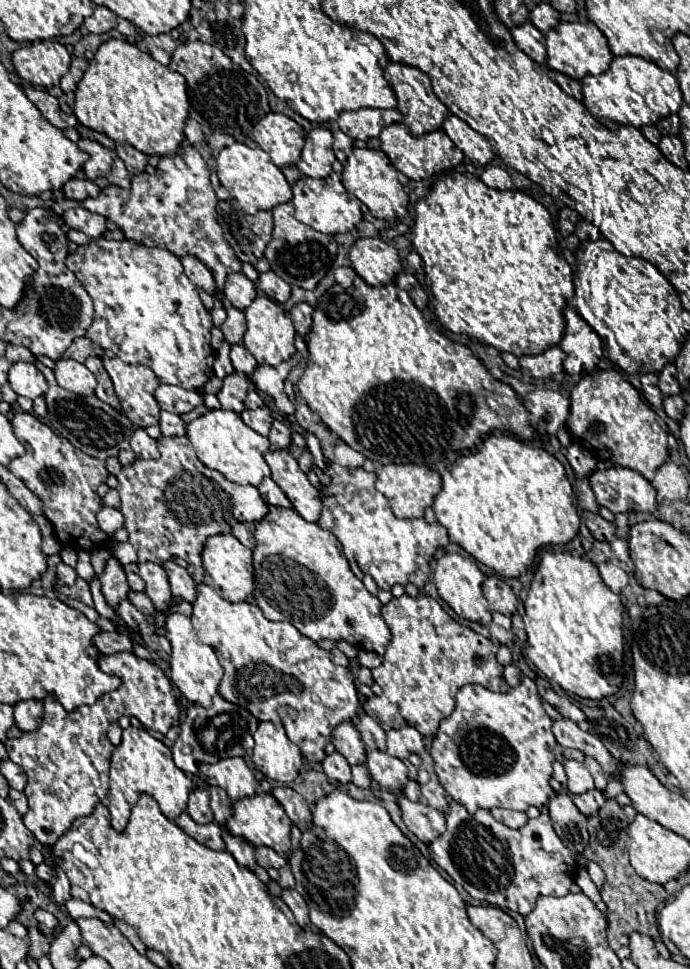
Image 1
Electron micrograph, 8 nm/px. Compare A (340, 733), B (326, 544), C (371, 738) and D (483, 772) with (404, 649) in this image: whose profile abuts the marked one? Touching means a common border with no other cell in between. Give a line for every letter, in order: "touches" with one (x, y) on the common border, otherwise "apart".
A: apart
B: touches (388, 629)
C: touches (376, 719)
D: touches (455, 700)

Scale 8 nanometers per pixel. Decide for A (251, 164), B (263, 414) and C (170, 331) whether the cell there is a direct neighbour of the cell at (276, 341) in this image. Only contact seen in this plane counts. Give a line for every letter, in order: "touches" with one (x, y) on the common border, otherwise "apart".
A: apart
B: apart
C: apart

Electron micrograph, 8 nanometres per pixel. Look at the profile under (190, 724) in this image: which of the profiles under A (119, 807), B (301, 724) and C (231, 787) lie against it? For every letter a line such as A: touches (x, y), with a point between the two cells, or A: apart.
A: touches (176, 765)
B: touches (239, 705)
C: touches (220, 758)

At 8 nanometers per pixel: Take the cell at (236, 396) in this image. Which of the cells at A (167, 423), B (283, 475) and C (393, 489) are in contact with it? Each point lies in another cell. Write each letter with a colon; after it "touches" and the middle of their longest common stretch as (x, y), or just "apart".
A: apart
B: apart
C: apart

